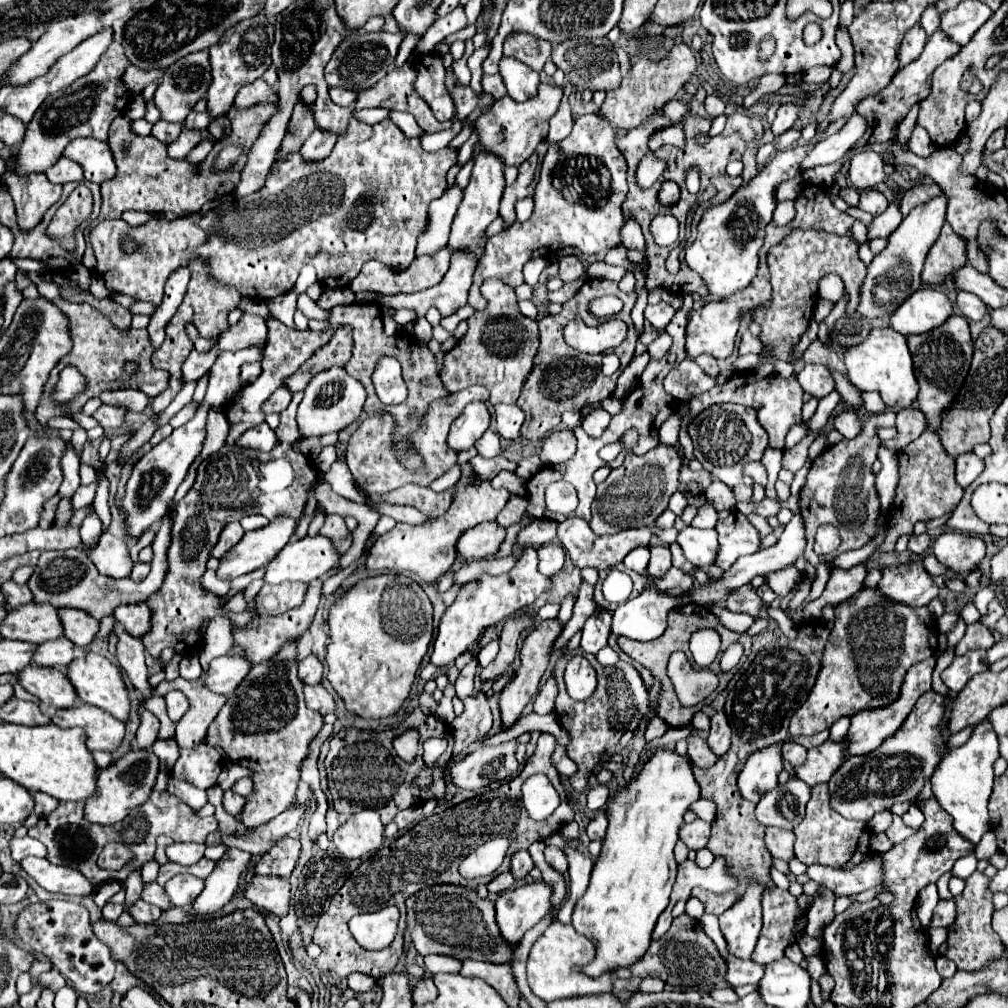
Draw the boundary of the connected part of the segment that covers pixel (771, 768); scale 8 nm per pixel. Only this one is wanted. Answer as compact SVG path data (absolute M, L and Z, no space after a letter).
M776 742L768 748L756 750L740 778L738 778L738 788L740 794L746 796L750 802L758 802L768 790L772 790L778 784L778 774L784 770L784 762L782 762L782 742Z

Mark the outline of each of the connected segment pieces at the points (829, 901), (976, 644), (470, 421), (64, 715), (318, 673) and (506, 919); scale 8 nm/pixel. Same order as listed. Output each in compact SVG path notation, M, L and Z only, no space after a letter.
M826 886L818 888L818 892L814 896L814 904L808 908L808 914L806 914L806 918L808 918L806 934L808 936L822 940L822 928L826 924L830 924L834 918L834 910L832 910L834 900L836 900L836 896L830 888L826 888Z
M976 622L976 624L970 624L966 628L966 634L956 644L954 652L956 652L956 656L962 656L962 654L966 654L968 650L974 650L974 648L990 648L994 642L996 642L994 638L986 638L986 628L980 628L978 622Z
M470 402L464 412L452 422L448 444L456 452L468 450L474 442L488 430L490 426L490 412L484 402Z
M78 704L70 710L58 710L52 716L52 722L60 728L74 728L80 726L88 736L90 750L114 752L124 740L124 724L118 722L106 710L94 708L90 704Z
M314 654L300 660L300 680L304 684L310 684L310 686L320 684L320 680L322 680L322 662Z
M544 880L506 890L496 900L496 920L502 936L518 944L526 930L552 912L552 886Z

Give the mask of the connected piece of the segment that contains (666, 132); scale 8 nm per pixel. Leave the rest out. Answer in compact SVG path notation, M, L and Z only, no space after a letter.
M674 124L674 126L668 126L668 128L658 130L656 134L652 134L648 146L656 148L656 146L662 146L662 144L682 146L684 144L684 128L682 128L682 124Z

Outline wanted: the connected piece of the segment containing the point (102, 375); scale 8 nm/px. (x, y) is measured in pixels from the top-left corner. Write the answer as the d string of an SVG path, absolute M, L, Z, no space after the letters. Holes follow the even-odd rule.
M52 300L56 306L60 306L68 320L70 320L70 332L72 332L72 350L54 366L54 370L50 372L50 378L48 378L48 390L42 392L42 398L40 398L40 404L34 412L36 420L46 426L50 418L54 416L66 416L66 414L74 414L74 412L82 412L82 406L90 400L90 398L96 398L100 396L102 392L106 390L126 390L126 388L134 388L134 390L140 390L144 394L148 394L148 398L154 398L158 394L162 394L166 388L168 388L168 380L170 380L170 372L166 370L156 370L152 364L150 364L150 358L148 358L148 352L154 352L154 346L152 346L152 340L148 336L146 330L128 330L128 332L118 332L114 330L114 326L110 324L108 318L104 318L96 308L92 308L90 304L70 304L68 300ZM128 360L134 360L140 364L140 374L136 376L126 376L122 372L122 366L124 362ZM66 364L74 364L86 378L88 378L88 390L78 396L74 402L70 404L64 404L64 406L56 406L52 400L50 400L50 394L54 390L54 382L58 380L58 372L66 366Z

